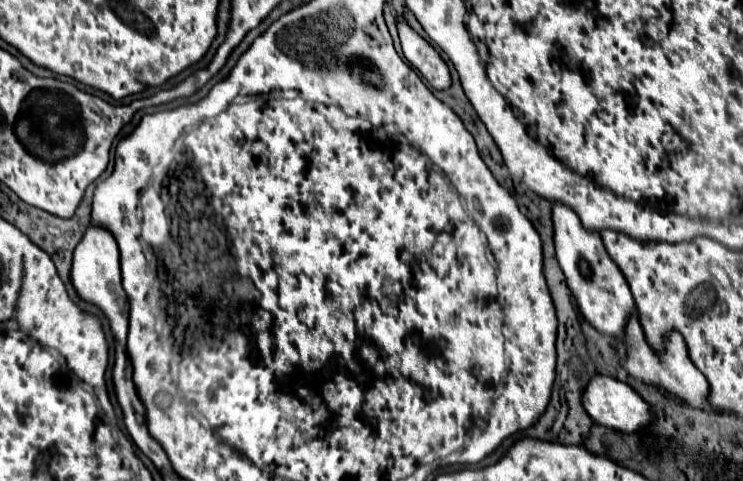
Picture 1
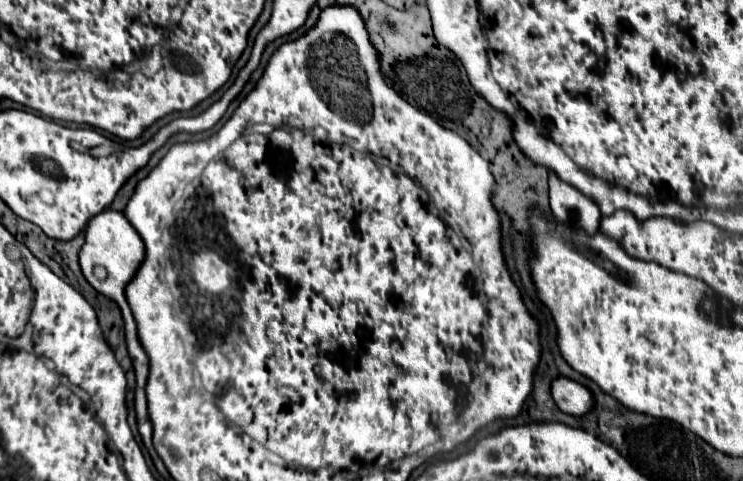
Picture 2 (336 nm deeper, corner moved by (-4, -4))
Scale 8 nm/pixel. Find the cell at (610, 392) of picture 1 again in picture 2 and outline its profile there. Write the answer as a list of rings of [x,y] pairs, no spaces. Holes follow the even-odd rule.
[[[559,376],[553,382],[551,394],[553,394],[553,400],[559,406],[559,410],[565,414],[571,414],[571,416],[585,416],[595,406],[595,398],[593,398],[591,390],[565,376]]]

